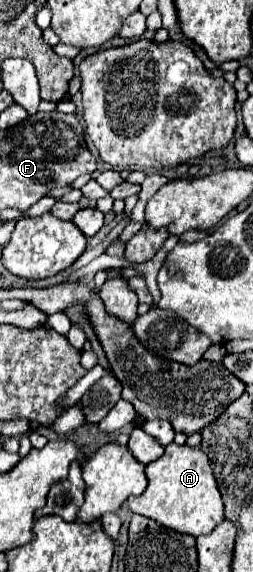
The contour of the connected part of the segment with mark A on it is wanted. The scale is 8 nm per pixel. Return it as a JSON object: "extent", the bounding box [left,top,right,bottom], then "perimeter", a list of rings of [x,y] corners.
{"extent":[127,442,223,536],"perimeter":[[[175,442],[165,448],[165,454],[145,466],[149,486],[141,496],[131,496],[127,500],[135,514],[143,514],[167,528],[181,534],[201,536],[209,534],[223,520],[223,500],[213,478],[207,456],[199,448],[177,446]]]}

